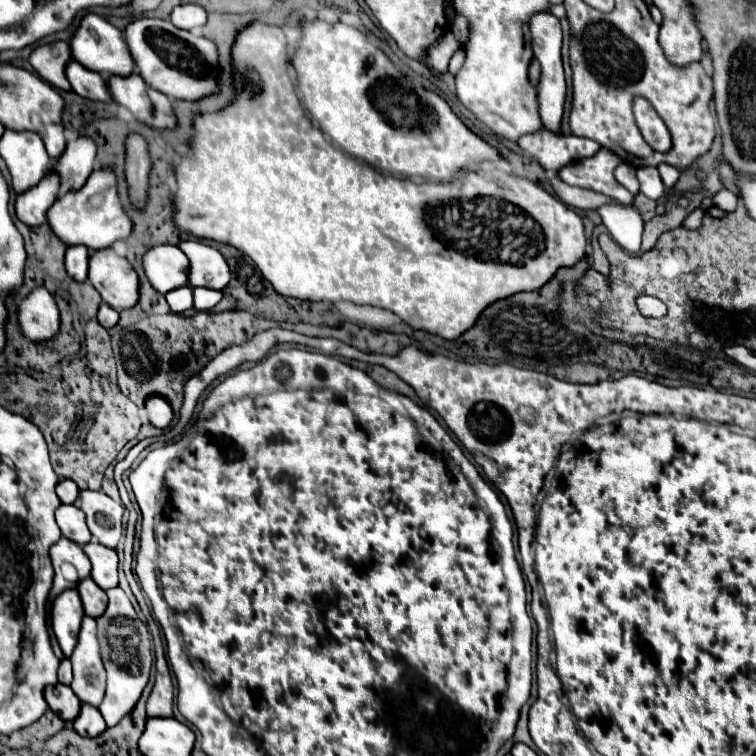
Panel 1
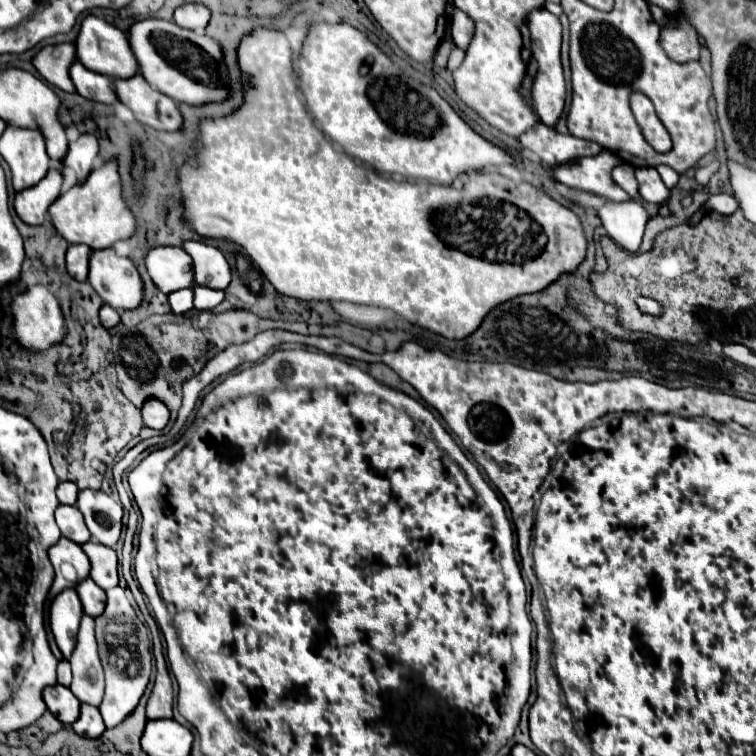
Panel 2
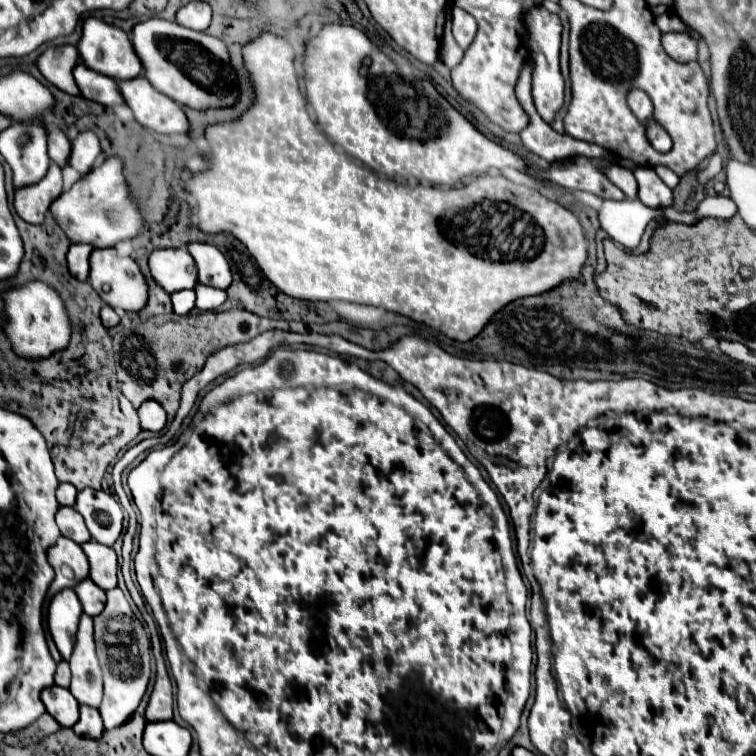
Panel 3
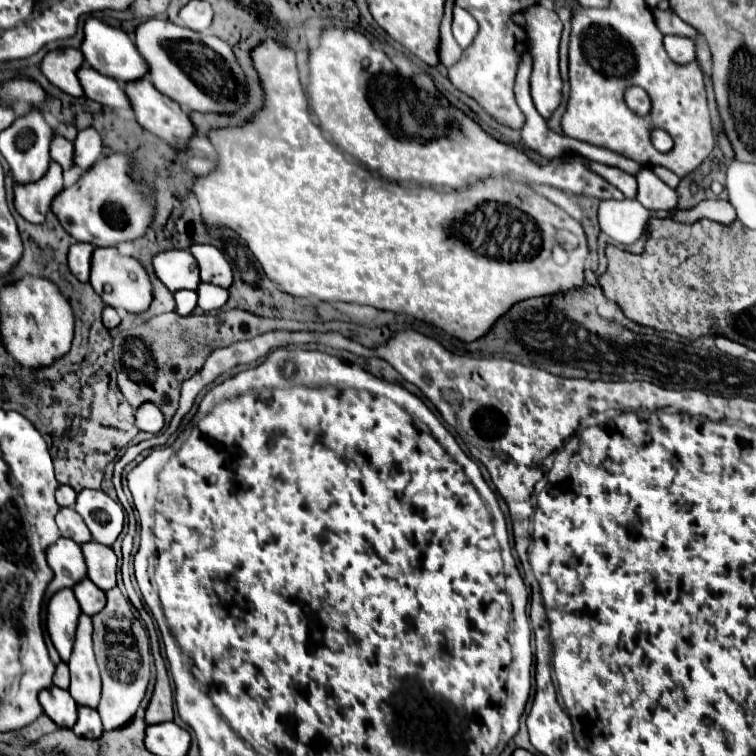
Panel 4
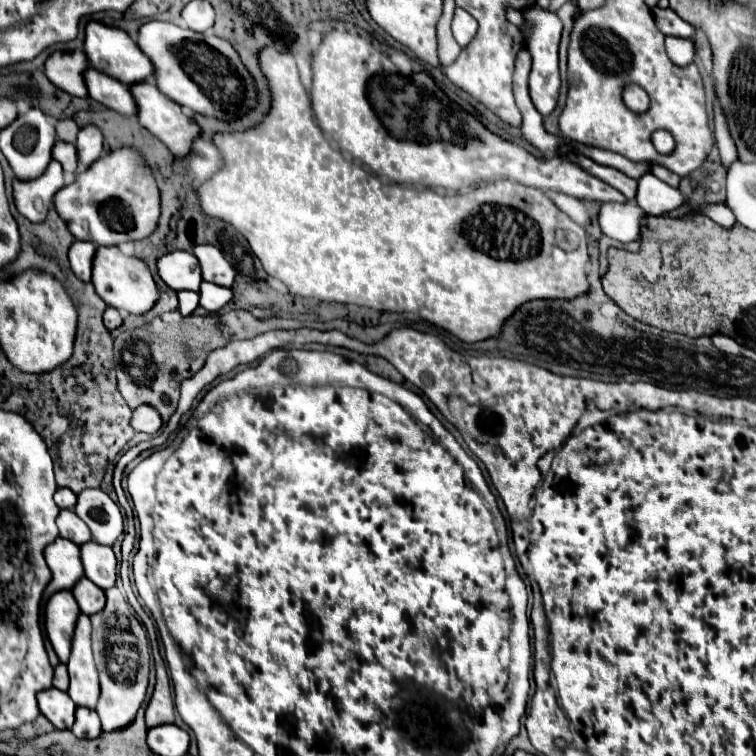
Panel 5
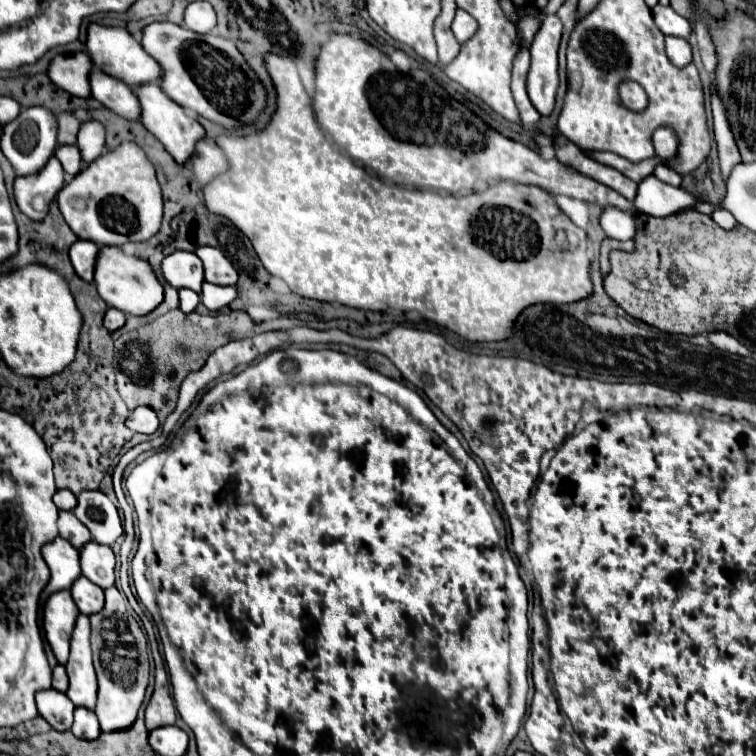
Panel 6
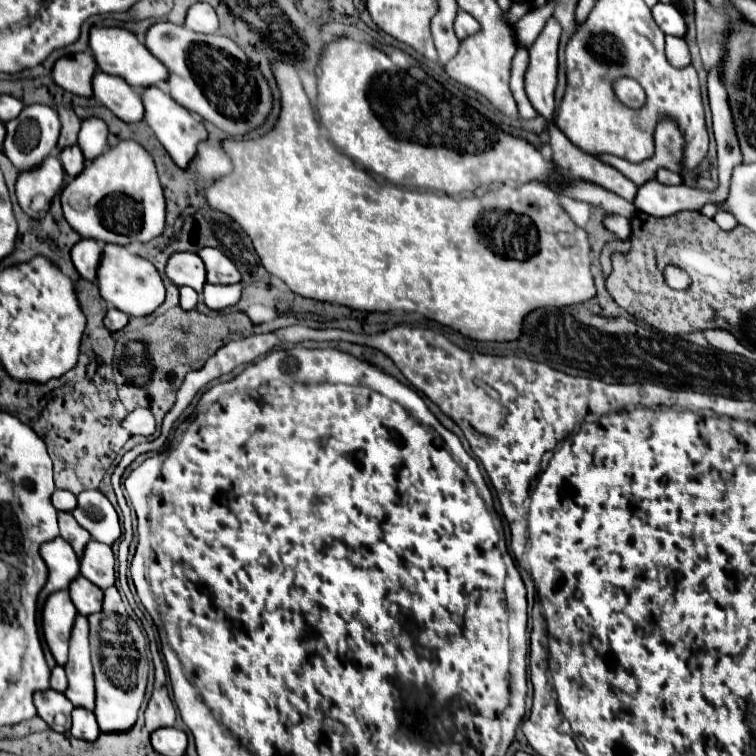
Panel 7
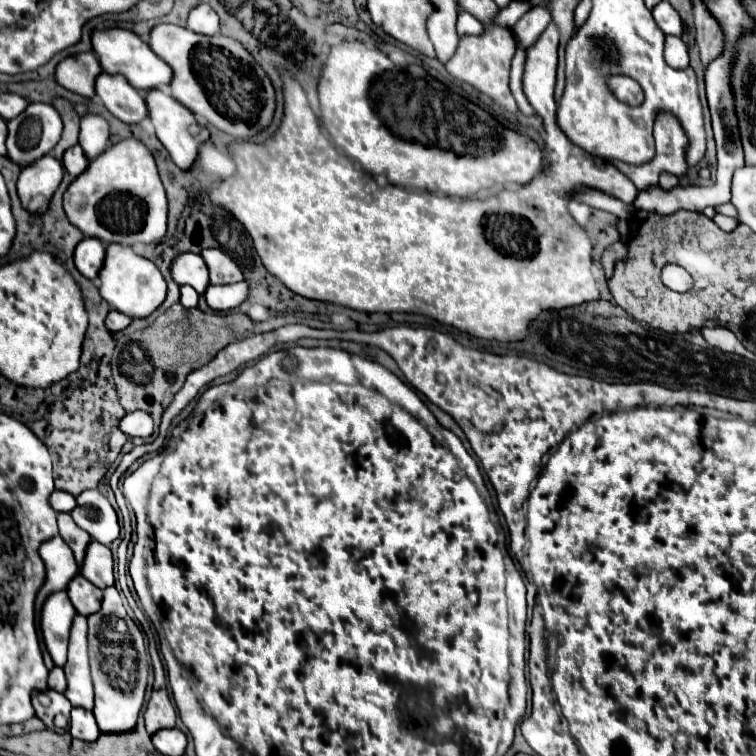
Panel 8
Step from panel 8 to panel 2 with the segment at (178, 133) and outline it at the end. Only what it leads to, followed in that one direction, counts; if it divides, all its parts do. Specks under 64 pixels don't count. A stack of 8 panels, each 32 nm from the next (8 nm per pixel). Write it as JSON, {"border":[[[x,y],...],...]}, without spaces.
{"border":[[[140,74],[132,78],[114,78],[114,92],[118,100],[134,112],[140,124],[162,132],[176,132],[182,128],[182,118],[174,100],[158,94]]]}

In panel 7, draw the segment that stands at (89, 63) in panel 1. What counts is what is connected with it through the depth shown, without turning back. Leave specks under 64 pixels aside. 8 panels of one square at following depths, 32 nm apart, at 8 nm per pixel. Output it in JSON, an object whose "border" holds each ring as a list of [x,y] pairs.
{"border":[[[92,26],[90,28],[90,50],[92,50],[94,60],[102,72],[112,74],[112,76],[120,76],[122,80],[126,80],[136,90],[150,86],[150,84],[162,84],[168,76],[168,70],[164,68],[164,64],[160,64],[160,60],[156,60],[146,50],[146,46],[142,42],[138,42],[136,36],[124,28]]]}

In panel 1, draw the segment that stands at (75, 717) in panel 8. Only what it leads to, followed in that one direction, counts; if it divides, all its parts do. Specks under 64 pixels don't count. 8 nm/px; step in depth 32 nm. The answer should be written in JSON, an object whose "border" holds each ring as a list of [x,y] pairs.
{"border":[[[82,704],[80,714],[78,714],[76,720],[74,720],[74,730],[76,730],[78,734],[82,734],[82,736],[92,736],[92,738],[94,738],[94,736],[102,734],[106,728],[108,728],[108,726],[106,726],[104,718],[100,716],[98,708],[94,708],[94,706],[90,706],[90,704]]]}

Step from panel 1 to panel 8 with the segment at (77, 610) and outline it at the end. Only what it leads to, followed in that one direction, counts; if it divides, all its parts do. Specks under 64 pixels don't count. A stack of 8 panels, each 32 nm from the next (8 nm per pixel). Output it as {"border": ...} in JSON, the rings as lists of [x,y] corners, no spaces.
{"border":[[[64,590],[54,592],[44,602],[40,628],[42,628],[46,648],[56,666],[66,664],[68,636],[70,636],[70,626],[74,616],[76,616],[76,608],[72,608],[72,602],[68,600],[68,594]]]}

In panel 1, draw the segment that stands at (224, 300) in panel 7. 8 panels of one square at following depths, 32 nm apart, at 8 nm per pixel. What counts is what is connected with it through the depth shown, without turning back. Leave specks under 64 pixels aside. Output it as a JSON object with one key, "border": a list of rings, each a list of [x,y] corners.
{"border":[[[196,288],[194,290],[194,308],[196,310],[212,310],[222,298],[222,292],[208,290],[208,288]]]}

